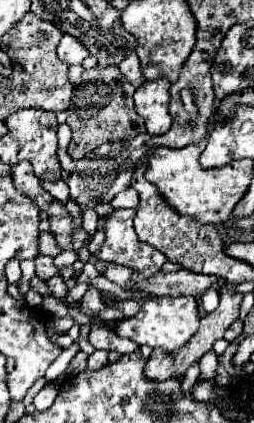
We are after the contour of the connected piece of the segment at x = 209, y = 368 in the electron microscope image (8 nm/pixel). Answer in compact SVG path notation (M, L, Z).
M208 352L200 358L200 378L204 380L212 380L214 374L216 374L216 368L220 366L218 362L218 356L214 352Z

